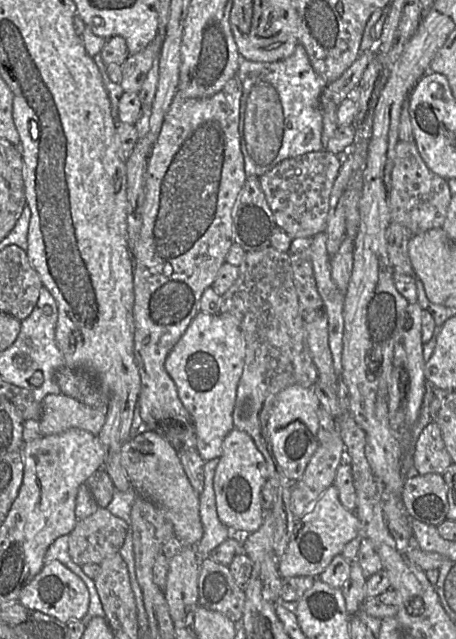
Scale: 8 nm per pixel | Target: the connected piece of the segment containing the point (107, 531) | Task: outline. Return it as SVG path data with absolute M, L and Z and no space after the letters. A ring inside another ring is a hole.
M98 507L90 516L78 520L69 536L69 554L74 563L100 564L121 549L126 523L107 508Z

